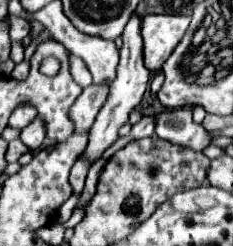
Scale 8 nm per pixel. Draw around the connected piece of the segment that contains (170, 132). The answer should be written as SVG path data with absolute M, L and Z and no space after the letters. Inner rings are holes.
M192 109L156 113L156 135L194 151L204 151L214 141L214 137L202 125L192 121Z

